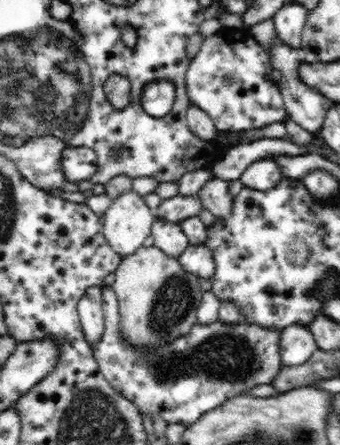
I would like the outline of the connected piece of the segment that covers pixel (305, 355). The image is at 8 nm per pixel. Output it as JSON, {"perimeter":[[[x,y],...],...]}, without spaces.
{"perimeter":[[[303,324],[288,325],[281,330],[281,358],[283,367],[307,363],[318,346],[311,330]]]}

